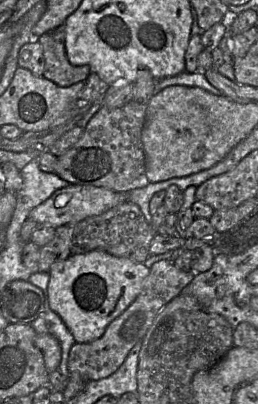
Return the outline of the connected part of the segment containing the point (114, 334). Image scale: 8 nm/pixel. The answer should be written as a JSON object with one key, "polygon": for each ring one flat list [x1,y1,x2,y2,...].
{"polygon":[[168,259,160,260,150,267,150,273,143,287,130,306,115,318,106,328,104,334,88,343,78,343,71,347,68,359,69,373,78,373,85,381,99,380,113,374,125,361,134,345,143,340,148,329,161,309,176,296,194,278,195,272,182,271]]}

